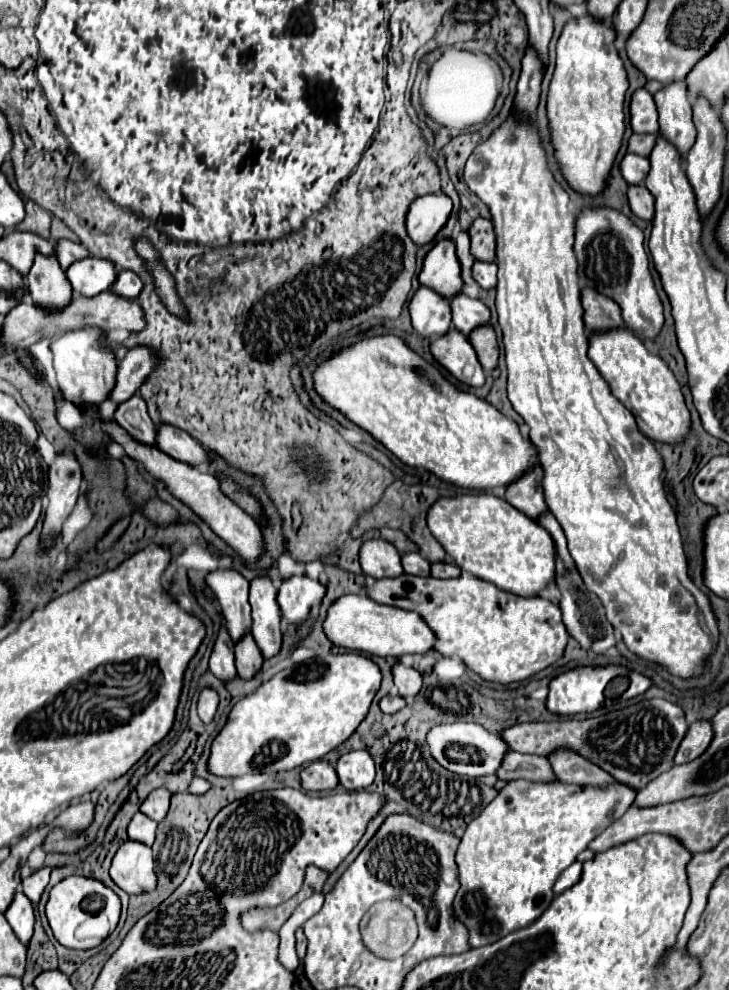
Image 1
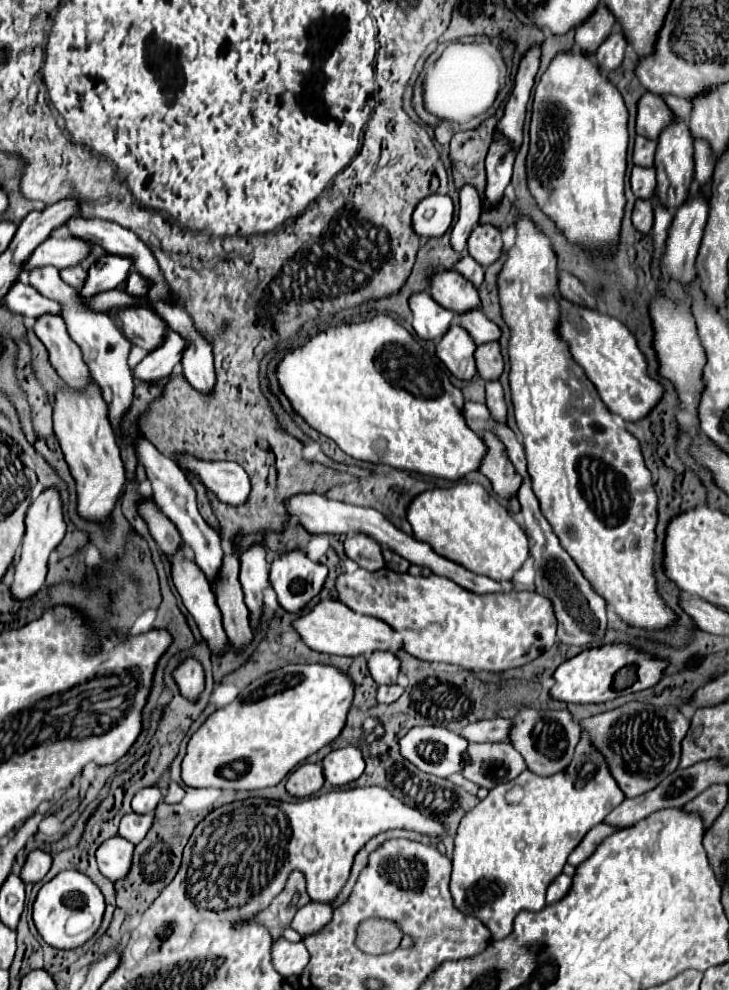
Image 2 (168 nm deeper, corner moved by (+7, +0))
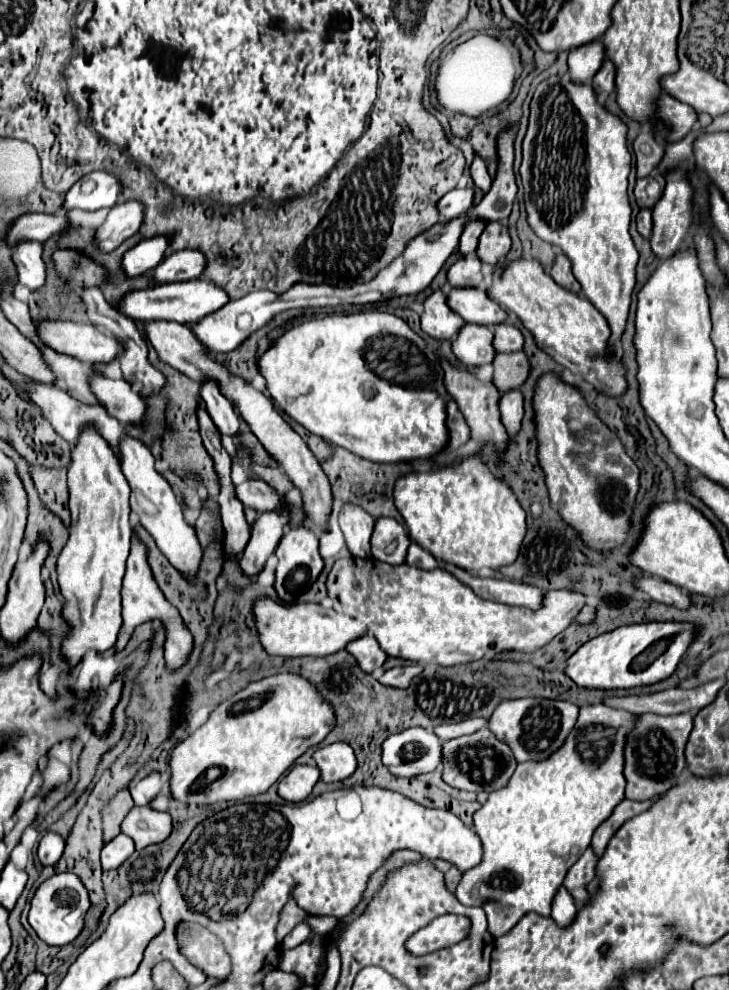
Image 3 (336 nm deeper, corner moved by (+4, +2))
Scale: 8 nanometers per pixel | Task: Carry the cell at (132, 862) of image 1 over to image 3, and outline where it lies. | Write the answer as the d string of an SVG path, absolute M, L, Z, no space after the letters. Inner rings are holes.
M118 834L114 840L106 842L102 848L102 870L118 868L124 860L130 858L132 852L134 852L134 842L128 836Z

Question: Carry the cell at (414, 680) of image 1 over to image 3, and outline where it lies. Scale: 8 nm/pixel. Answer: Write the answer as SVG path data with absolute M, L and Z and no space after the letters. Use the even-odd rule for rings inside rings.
M362 636L360 640L350 642L346 650L358 660L358 666L368 674L382 670L384 662L388 658L374 636Z

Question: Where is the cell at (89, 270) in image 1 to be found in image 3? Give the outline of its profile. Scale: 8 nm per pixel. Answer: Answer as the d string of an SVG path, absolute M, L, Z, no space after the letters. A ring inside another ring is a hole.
M164 236L142 240L124 254L120 268L130 278L146 274L148 270L152 270L160 264L166 250L168 250L168 238L164 238Z

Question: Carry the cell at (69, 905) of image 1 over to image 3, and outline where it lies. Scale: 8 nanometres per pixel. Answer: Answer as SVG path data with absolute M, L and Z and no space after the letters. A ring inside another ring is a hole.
M60 872L48 878L34 894L28 922L36 930L38 938L50 946L66 946L78 938L84 928L84 916L90 908L90 896L80 878L72 872Z

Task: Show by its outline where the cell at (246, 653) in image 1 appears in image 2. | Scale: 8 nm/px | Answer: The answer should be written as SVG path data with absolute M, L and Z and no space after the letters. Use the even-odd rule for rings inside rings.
M233 546L229 554L223 556L221 570L211 582L211 590L217 598L217 606L223 616L223 628L233 646L247 646L253 638L249 626L249 610L243 602L243 590L239 582L239 548Z

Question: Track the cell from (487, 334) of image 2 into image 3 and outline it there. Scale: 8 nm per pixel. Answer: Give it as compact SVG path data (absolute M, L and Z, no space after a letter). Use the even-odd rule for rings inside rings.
M506 322L498 324L494 328L492 346L496 348L496 352L516 352L516 350L522 350L522 334L512 324L506 324Z

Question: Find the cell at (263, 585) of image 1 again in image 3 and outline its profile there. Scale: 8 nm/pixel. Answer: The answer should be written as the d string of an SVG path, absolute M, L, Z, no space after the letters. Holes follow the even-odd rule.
M276 510L276 512L264 512L260 520L252 526L250 542L240 558L240 568L246 576L254 576L264 568L270 554L274 554L286 524L288 524L288 512Z

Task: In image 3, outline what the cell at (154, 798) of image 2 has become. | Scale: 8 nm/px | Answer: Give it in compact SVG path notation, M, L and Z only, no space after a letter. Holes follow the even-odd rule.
M150 774L144 780L136 782L134 786L130 786L130 794L134 798L136 806L148 806L160 792L162 782L160 782L160 774Z

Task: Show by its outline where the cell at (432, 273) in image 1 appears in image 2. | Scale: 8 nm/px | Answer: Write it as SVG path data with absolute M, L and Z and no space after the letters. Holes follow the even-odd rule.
M453 270L439 272L431 278L431 296L437 304L455 314L465 314L481 308L477 288Z

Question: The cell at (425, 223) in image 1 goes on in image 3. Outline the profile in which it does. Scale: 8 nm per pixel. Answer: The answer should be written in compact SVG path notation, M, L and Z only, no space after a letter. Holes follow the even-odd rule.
M454 188L448 194L444 194L436 206L440 212L440 220L446 222L454 220L456 216L464 216L472 206L472 196L474 192L468 188Z

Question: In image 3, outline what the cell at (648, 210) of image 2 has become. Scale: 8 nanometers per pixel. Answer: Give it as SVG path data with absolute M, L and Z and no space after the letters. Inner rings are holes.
M642 208L636 216L636 226L638 226L638 232L644 236L644 238L650 238L652 234L652 210L650 208Z

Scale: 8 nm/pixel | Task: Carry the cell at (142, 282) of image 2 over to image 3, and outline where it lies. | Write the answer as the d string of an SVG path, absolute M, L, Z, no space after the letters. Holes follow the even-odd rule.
M180 250L168 254L158 268L154 268L152 280L156 284L166 282L182 282L182 280L194 280L204 270L204 256L198 250Z

